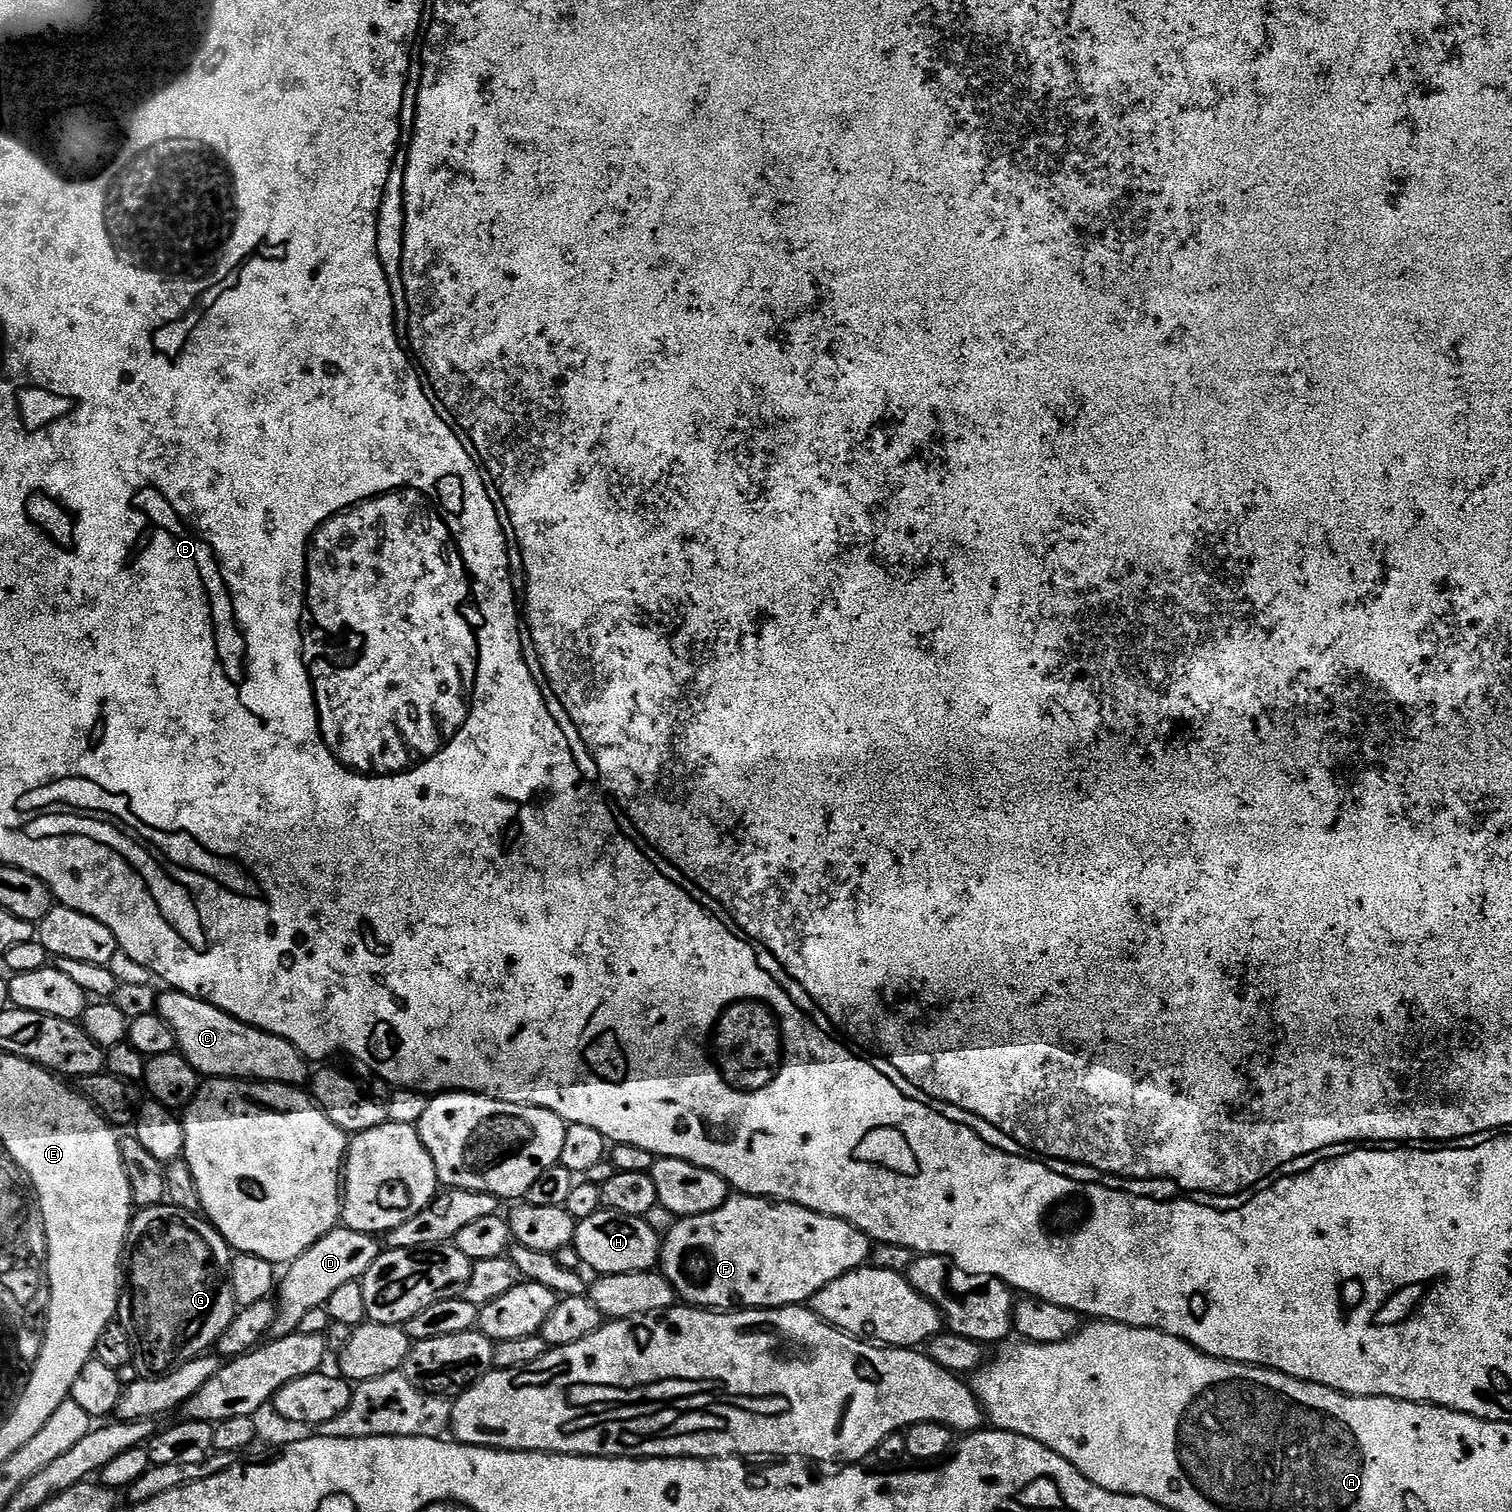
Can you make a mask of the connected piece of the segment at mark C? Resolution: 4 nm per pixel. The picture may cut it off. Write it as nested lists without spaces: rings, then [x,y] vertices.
[[[164,990],[159,993],[156,1012],[167,1022],[170,1030],[174,1030],[176,1047],[180,1055],[186,1058],[186,1062],[190,1062],[190,1066],[194,1066],[194,1070],[199,1072],[201,1077],[231,1078],[293,1086],[304,1086],[309,1083],[309,1061],[304,1059],[303,1054],[293,1044],[286,1042],[286,1038],[243,1024],[238,1018],[234,1018],[229,1012],[223,1012],[221,1008],[216,1008],[213,1004],[207,1004],[206,1001],[194,998],[185,992]]]

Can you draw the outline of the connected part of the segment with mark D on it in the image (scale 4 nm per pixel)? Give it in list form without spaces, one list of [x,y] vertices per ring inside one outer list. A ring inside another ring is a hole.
[[[343,1226],[331,1228],[310,1250],[306,1250],[298,1259],[287,1265],[288,1272],[279,1277],[278,1295],[275,1297],[276,1317],[272,1323],[271,1335],[273,1337],[289,1336],[292,1332],[300,1331],[302,1317],[310,1310],[325,1307],[334,1294],[346,1282],[363,1280],[366,1270],[374,1266],[382,1251],[375,1235],[370,1232],[350,1230]],[[280,1292],[280,1297],[279,1296]]]

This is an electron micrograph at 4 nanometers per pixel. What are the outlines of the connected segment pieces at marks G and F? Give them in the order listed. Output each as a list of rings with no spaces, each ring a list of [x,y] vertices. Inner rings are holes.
[[[171,1202],[141,1208],[133,1215],[126,1245],[126,1280],[132,1283],[133,1292],[129,1296],[127,1293],[126,1308],[128,1304],[128,1316],[132,1319],[128,1328],[131,1363],[141,1378],[162,1376],[187,1360],[215,1349],[238,1311],[232,1284],[226,1278],[233,1255],[233,1249],[228,1247],[222,1234],[207,1219],[195,1212],[175,1208]]]
[[[732,1194],[729,1195],[726,1203],[718,1206],[718,1210],[710,1210],[710,1214],[698,1214],[697,1216],[685,1216],[677,1219],[676,1225],[663,1237],[658,1268],[664,1273],[670,1286],[674,1286],[677,1297],[685,1305],[695,1306],[701,1310],[728,1310],[733,1306],[739,1306],[744,1310],[767,1310],[769,1308],[807,1305],[812,1296],[818,1294],[818,1290],[822,1290],[822,1286],[834,1282],[834,1278],[842,1278],[842,1274],[853,1272],[855,1268],[865,1267],[869,1263],[873,1247],[873,1241],[868,1239],[867,1234],[845,1220],[839,1220],[826,1214],[818,1214],[814,1210],[806,1210],[797,1204],[777,1202],[771,1198]]]

